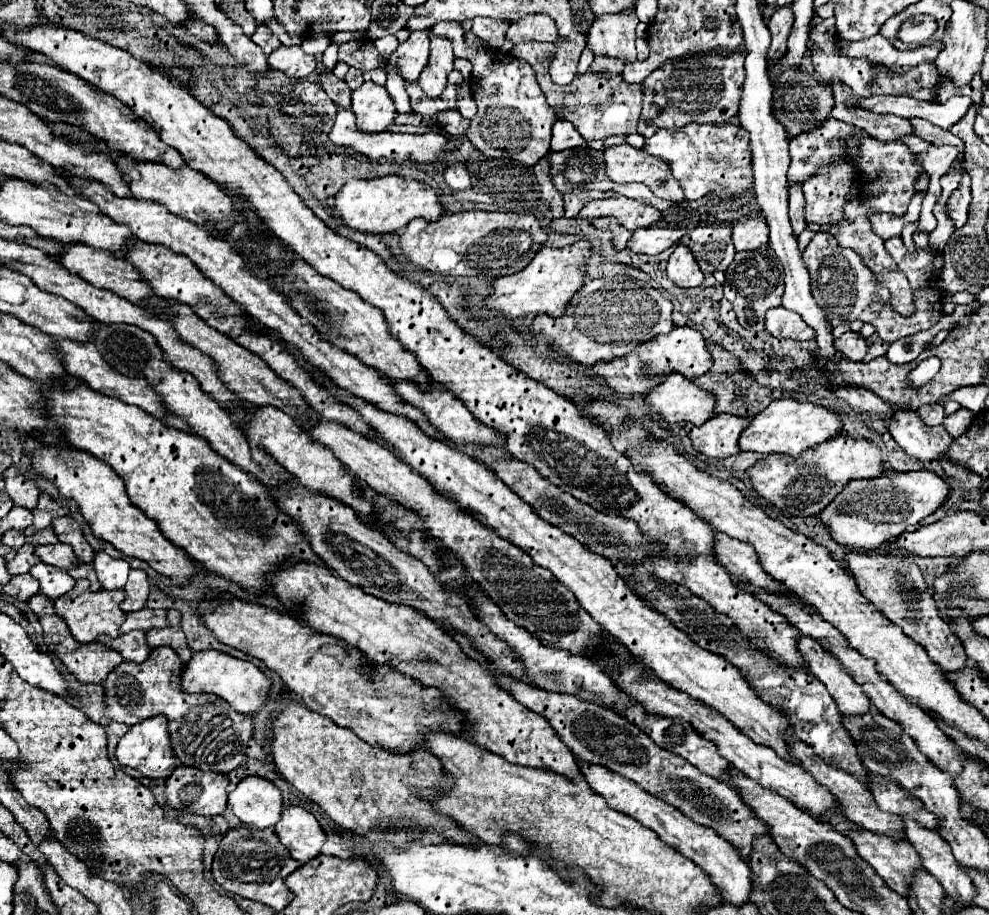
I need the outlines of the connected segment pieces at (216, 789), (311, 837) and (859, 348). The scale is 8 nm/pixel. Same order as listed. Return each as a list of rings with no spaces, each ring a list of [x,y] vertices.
[[[176,767],[166,779],[164,795],[174,811],[196,815],[220,815],[226,811],[228,777],[222,773],[204,773],[196,767]]]
[[[292,805],[282,813],[274,831],[278,841],[290,851],[290,857],[300,863],[320,855],[320,847],[326,841],[326,833],[316,817],[298,805]]]
[[[846,331],[840,339],[836,339],[834,347],[838,347],[838,353],[850,361],[864,361],[866,357],[866,339],[854,331]]]

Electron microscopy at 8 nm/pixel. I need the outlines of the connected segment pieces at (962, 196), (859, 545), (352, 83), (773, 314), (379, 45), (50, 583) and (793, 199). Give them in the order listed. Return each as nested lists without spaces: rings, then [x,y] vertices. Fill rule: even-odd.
[[[964,174],[958,189],[948,199],[950,213],[952,213],[952,219],[954,219],[956,227],[962,227],[966,223],[966,219],[968,219],[966,213],[968,213],[968,205],[970,205],[971,200],[971,178],[968,174]]]
[[[924,469],[880,475],[876,479],[858,479],[846,483],[820,513],[820,521],[836,543],[850,549],[876,549],[886,541],[894,541],[900,533],[912,531],[926,515],[934,513],[946,501],[948,491],[950,487],[936,473]],[[866,517],[872,517],[872,521]]]
[[[350,67],[350,71],[346,73],[344,81],[348,83],[348,87],[350,87],[352,91],[354,91],[354,89],[358,89],[358,85],[362,85],[362,83],[364,83],[364,79],[362,79],[362,71],[360,71],[360,69]]]
[[[784,307],[770,309],[766,313],[766,329],[774,337],[790,337],[790,339],[814,339],[814,329],[804,323],[798,313],[792,313]]]
[[[386,35],[386,37],[382,37],[382,39],[376,39],[374,41],[374,45],[376,45],[376,49],[380,51],[380,55],[390,55],[398,45],[400,45],[400,41],[396,39],[396,35]]]
[[[36,563],[30,569],[30,575],[34,575],[34,579],[38,579],[40,591],[50,599],[58,599],[60,595],[68,593],[76,583],[66,571],[46,565],[46,563]]]
[[[792,185],[790,189],[790,223],[794,229],[794,237],[798,237],[806,229],[804,221],[804,195],[800,185]]]

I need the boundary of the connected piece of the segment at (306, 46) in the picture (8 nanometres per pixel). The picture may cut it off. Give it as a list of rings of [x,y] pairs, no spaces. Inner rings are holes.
[[[316,36],[304,38],[301,48],[310,55],[320,57],[331,43],[331,39],[326,36]]]

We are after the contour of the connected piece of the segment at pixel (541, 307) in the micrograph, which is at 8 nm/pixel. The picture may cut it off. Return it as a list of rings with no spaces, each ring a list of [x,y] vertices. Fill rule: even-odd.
[[[578,241],[568,247],[552,249],[552,247],[542,247],[538,255],[524,267],[522,271],[508,275],[508,277],[498,277],[492,283],[490,295],[484,297],[480,307],[492,309],[508,319],[520,317],[520,315],[550,315],[550,317],[560,317],[574,295],[584,283],[585,269],[590,257],[590,243],[588,241]]]

